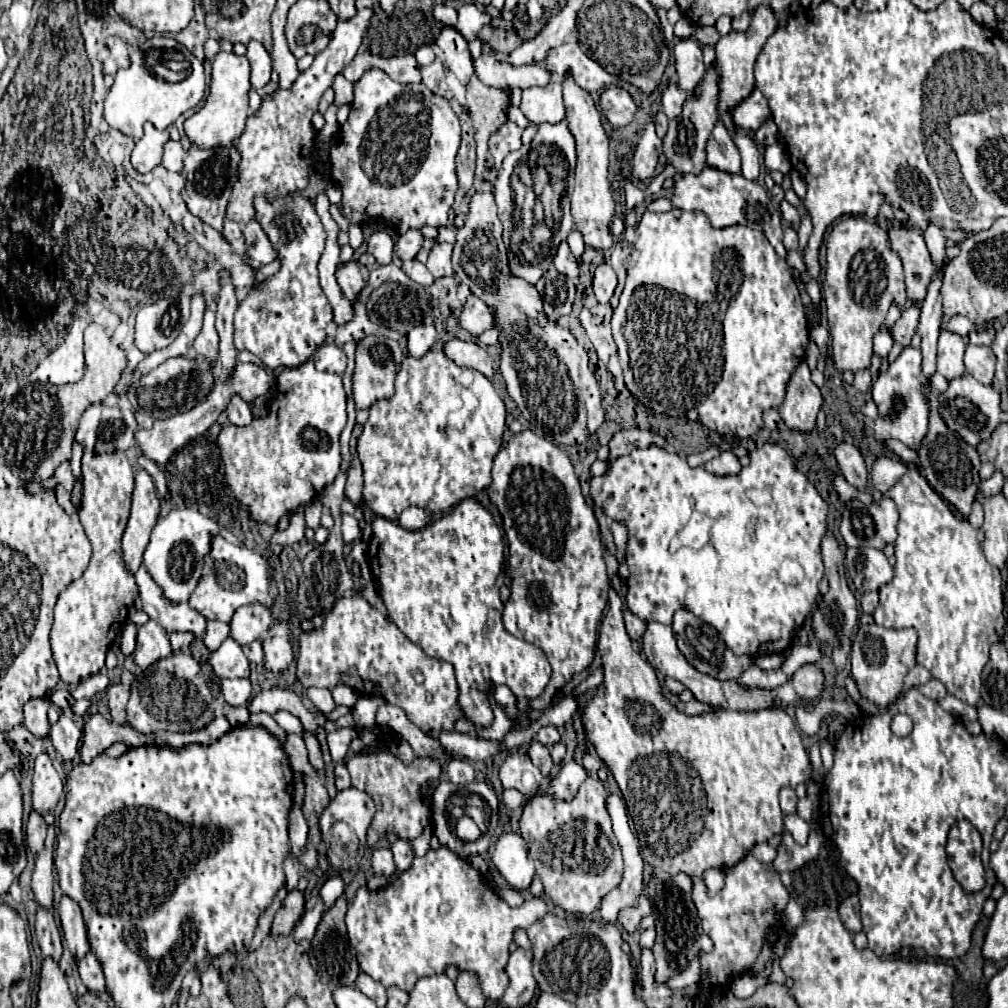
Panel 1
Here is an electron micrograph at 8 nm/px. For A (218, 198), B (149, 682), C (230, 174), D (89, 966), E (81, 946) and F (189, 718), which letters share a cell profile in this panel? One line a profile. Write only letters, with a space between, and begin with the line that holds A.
A C
B F
D
E

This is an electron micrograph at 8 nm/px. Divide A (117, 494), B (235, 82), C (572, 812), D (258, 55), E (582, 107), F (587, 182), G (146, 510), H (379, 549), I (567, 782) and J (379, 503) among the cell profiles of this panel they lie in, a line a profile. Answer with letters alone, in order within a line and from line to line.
A
B
C
D
E F
G
H
I
J

